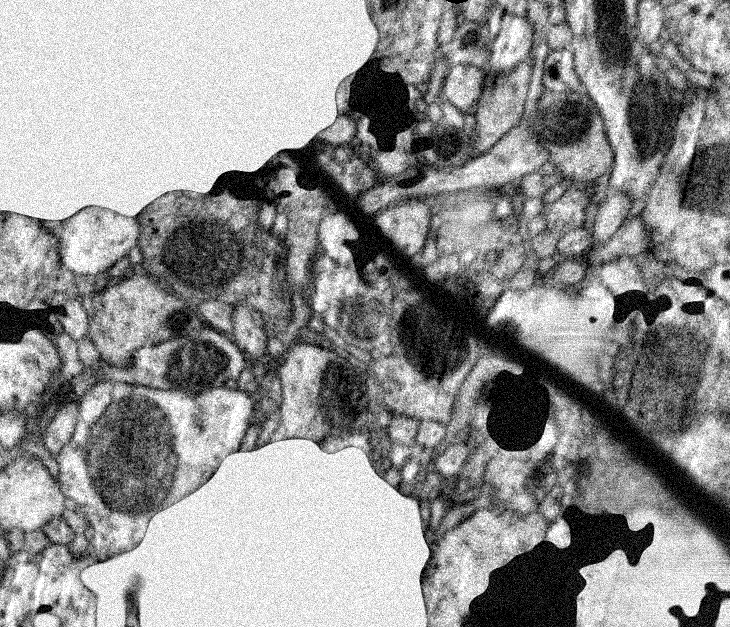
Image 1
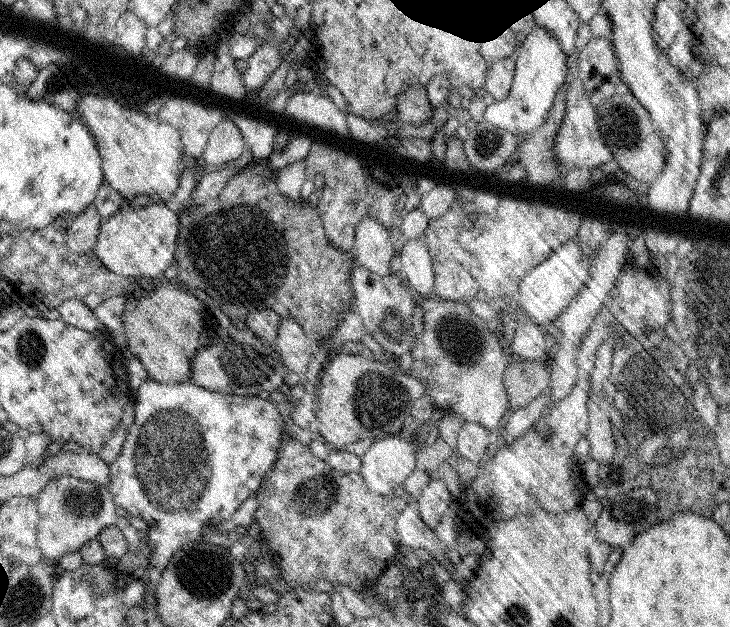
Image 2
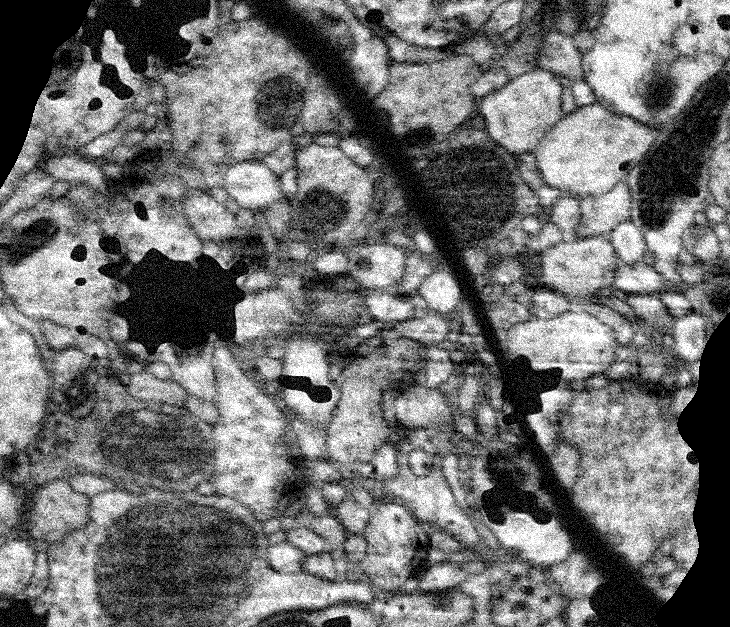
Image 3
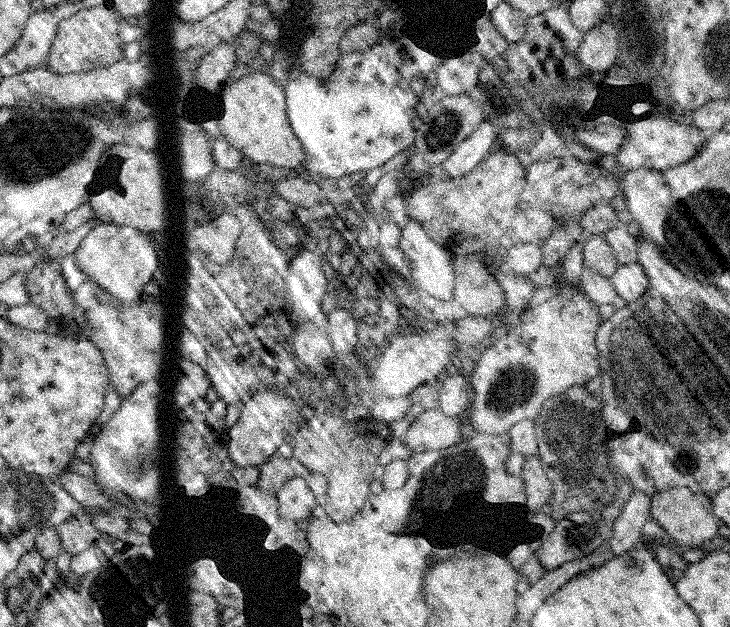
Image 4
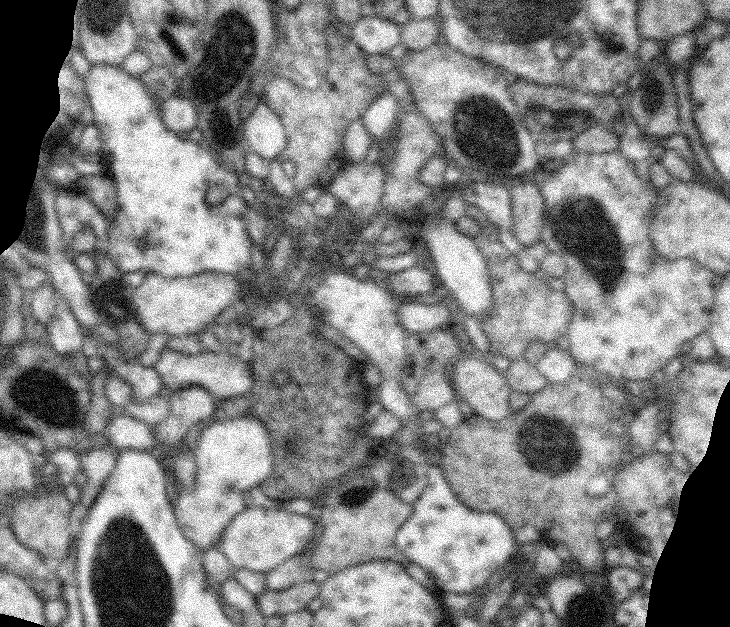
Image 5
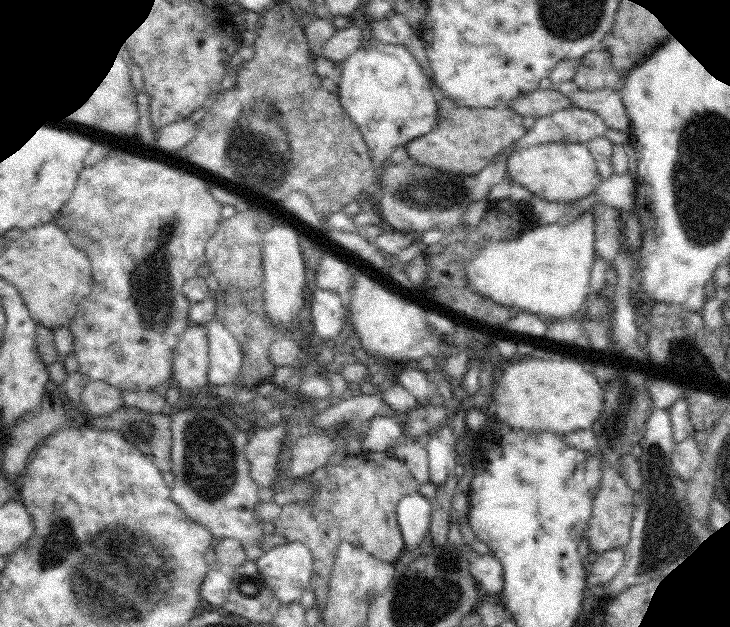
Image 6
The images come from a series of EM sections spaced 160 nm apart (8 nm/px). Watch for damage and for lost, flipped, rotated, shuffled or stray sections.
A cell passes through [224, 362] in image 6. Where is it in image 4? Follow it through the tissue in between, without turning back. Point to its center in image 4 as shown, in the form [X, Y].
[453, 395]

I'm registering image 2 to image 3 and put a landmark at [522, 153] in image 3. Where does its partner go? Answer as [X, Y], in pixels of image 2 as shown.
[175, 226]

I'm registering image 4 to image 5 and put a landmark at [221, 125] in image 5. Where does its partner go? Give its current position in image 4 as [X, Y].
[456, 122]

